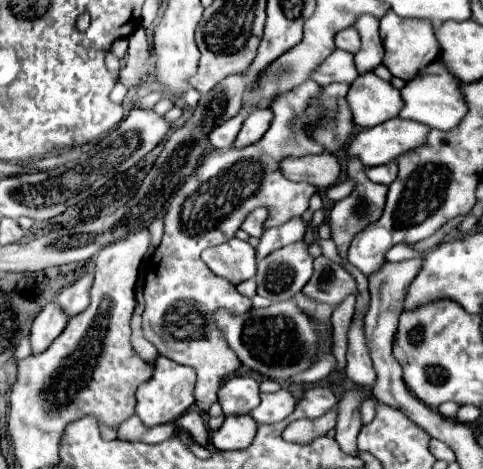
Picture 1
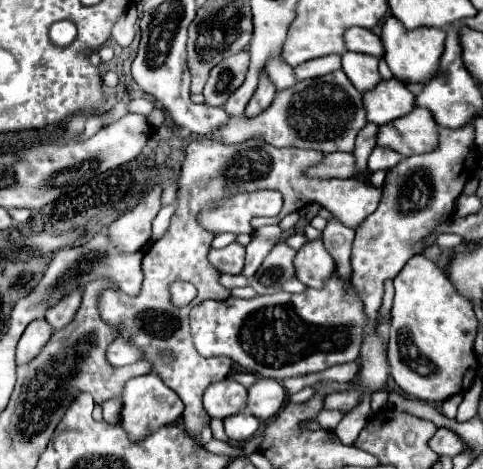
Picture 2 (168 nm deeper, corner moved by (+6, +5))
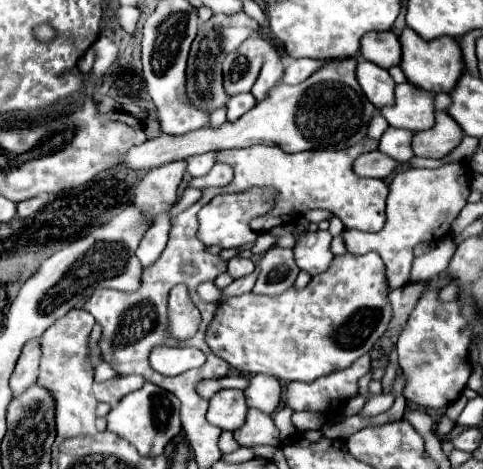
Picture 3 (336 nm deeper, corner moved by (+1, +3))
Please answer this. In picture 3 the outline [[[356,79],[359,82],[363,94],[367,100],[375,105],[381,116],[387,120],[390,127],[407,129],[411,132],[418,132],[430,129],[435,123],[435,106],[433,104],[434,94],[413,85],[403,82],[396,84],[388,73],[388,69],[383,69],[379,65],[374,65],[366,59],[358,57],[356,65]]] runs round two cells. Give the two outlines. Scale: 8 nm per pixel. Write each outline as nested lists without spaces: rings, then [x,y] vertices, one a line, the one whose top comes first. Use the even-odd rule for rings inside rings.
[[[358,57],[356,79],[363,94],[367,96],[367,100],[371,104],[375,105],[377,111],[384,105],[394,103],[396,82],[389,75],[388,69],[383,69],[379,65],[374,65],[370,61]]]
[[[403,82],[394,88],[394,103],[384,105],[379,112],[390,127],[418,132],[435,123],[434,94]]]

